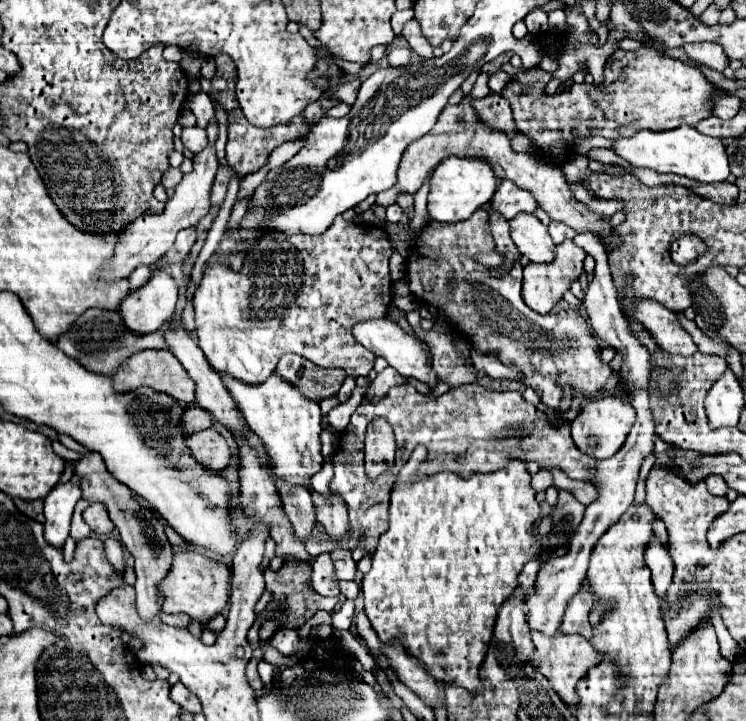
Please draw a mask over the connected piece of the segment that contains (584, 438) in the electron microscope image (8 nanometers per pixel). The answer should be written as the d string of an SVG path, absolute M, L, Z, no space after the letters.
M593 397L587 399L581 413L571 421L571 435L575 445L583 453L595 459L605 459L619 451L623 439L627 437L627 431L631 429L631 423L635 423L635 409L629 403L625 403L619 397Z

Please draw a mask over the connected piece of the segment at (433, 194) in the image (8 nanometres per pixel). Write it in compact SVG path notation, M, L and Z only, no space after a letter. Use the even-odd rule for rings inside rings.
M447 157L443 159L431 177L431 189L429 189L429 215L435 221L443 223L455 223L463 221L473 215L475 209L487 205L497 189L497 177L491 169L491 165L485 159L479 157Z

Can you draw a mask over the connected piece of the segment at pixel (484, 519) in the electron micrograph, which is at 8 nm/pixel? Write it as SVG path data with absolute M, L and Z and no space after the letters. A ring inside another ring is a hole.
M417 447L411 453L409 461L403 465L403 469L397 477L397 483L391 491L389 529L379 537L377 549L373 553L371 571L363 577L365 613L381 641L397 637L403 643L403 647L407 647L407 651L411 651L411 655L421 659L421 663L427 667L427 671L431 671L431 675L435 675L435 679L439 679L441 685L455 683L469 691L481 691L479 667L487 653L487 645L489 645L491 631L493 631L495 617L497 617L497 607L499 607L499 603L503 603L503 599L513 595L513 589L517 587L517 575L519 575L519 569L523 569L523 563L541 551L541 543L533 535L533 525L539 521L539 503L535 501L535 489L529 483L531 475L527 471L527 465L521 459L511 459L511 463L507 463L503 469L499 469L495 473L471 473L467 479L461 477L459 473L451 473L451 471L439 471L435 475L419 475L419 467L425 461L427 461L427 449Z

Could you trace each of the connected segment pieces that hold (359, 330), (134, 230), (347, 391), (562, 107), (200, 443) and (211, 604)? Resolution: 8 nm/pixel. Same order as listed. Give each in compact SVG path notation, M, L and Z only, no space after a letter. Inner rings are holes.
M371 319L371 321L361 321L355 323L353 327L353 337L357 339L357 343L363 343L365 349L369 349L375 357L383 357L391 367L397 369L399 375L403 377L415 377L419 381L425 381L429 385L435 385L435 373L433 369L427 365L427 355L421 349L419 341L411 335L407 335L397 323L393 323L391 319Z
M207 145L201 153L193 157L193 171L187 173L183 181L175 187L173 199L165 203L165 213L163 215L141 215L139 219L135 219L133 223L125 227L119 239L119 247L115 247L115 255L111 263L107 263L105 279L121 279L121 277L127 277L139 265L155 263L159 257L163 257L173 247L175 237L181 229L197 225L199 219L205 217L211 207L209 197L211 197L211 187L213 187L217 167L219 167L219 161L215 155L215 147Z
M347 377L337 394L340 403L345 403L350 398L355 387L355 379L353 377Z
M647 45L637 51L619 49L611 55L601 85L573 83L567 93L553 97L545 95L545 85L547 73L541 67L533 67L519 81L511 81L501 95L511 103L517 131L533 141L539 157L555 165L573 157L571 145L575 137L601 135L617 139L619 135L633 135L639 129L663 131L681 125L697 125L697 121L711 115L715 97L721 95L703 75L701 67L663 55Z
M213 427L189 435L185 445L191 449L199 463L211 469L225 469L233 459L231 447L227 445L225 437Z
M195 551L175 553L173 563L171 563L171 571L161 587L161 591L165 595L163 611L165 613L187 613L191 619L205 623L227 607L229 581L231 581L229 573L225 577L223 569L219 569L219 563L209 561L209 557L203 557Z

